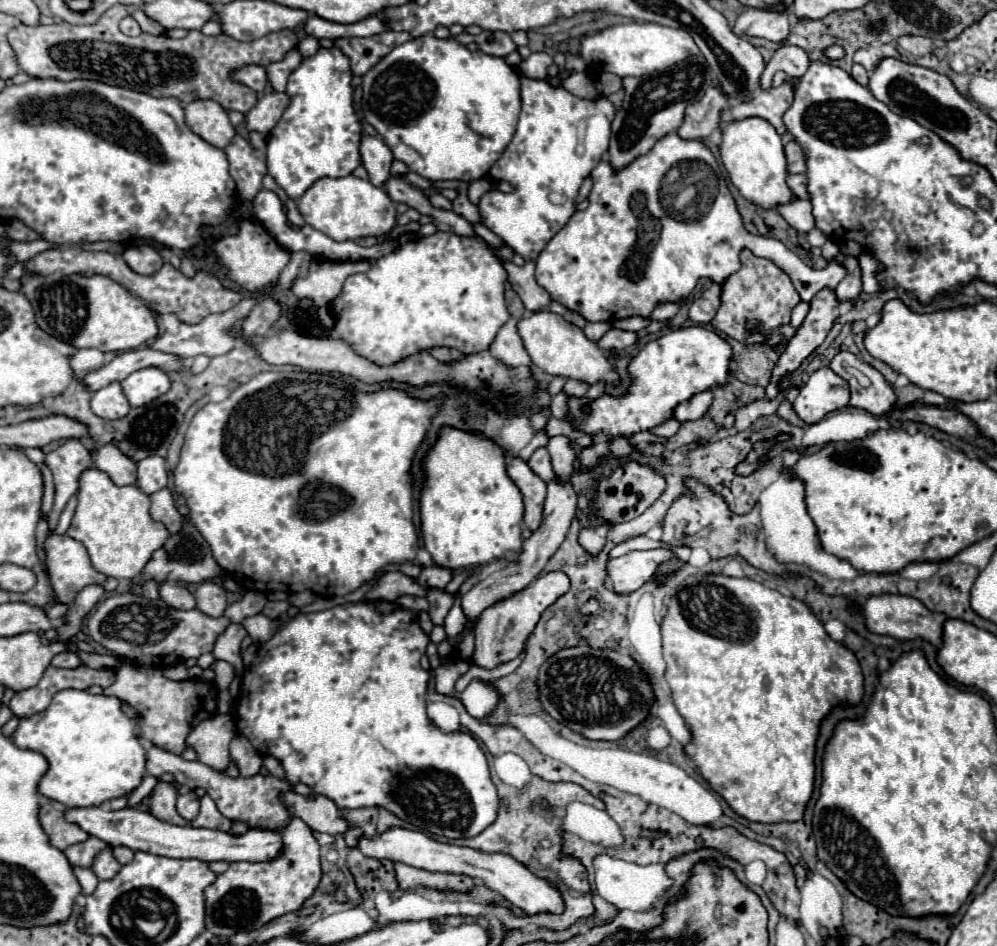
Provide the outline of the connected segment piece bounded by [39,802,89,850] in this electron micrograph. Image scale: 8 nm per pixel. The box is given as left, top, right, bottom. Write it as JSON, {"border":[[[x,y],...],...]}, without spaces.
{"border":[[[53,802],[53,804],[43,804],[39,810],[39,822],[49,836],[49,844],[55,846],[57,850],[65,850],[71,844],[83,842],[89,838],[87,832],[83,832],[77,824],[69,824],[63,818],[63,810]]]}

